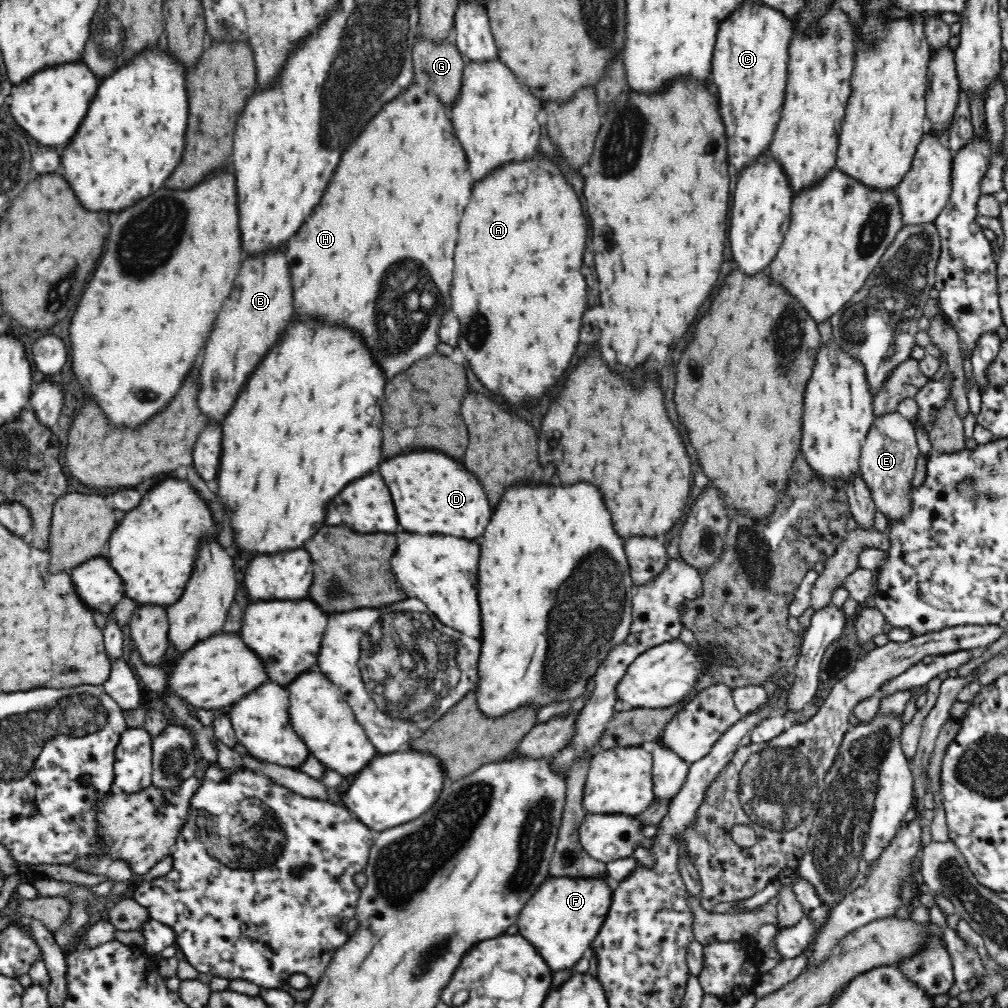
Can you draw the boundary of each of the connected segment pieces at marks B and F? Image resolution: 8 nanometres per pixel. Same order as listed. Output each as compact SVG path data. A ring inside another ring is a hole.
M284 248L268 256L246 258L238 272L236 288L232 288L230 298L224 302L224 308L216 318L214 330L204 350L204 360L198 368L198 408L202 410L202 414L208 416L210 422L220 424L226 418L250 374L256 370L262 358L278 344L282 332L292 318L292 286Z
M548 877L518 918L520 934L538 950L552 970L574 969L604 924L615 885L609 878Z

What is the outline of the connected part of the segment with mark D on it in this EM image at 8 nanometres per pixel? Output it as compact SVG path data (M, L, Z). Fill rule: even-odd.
M438 449L416 450L382 462L380 474L392 492L398 520L404 530L420 534L440 532L464 538L478 538L484 534L490 518L487 496L480 481L464 470L460 461Z

